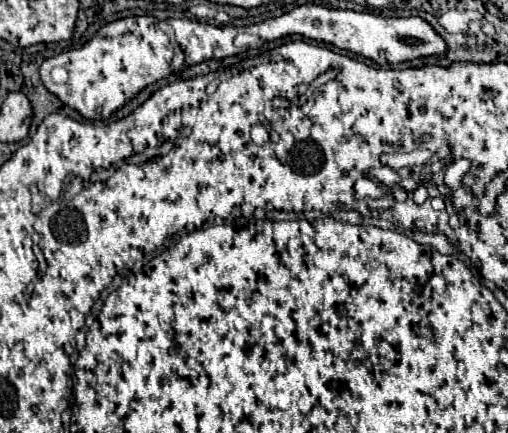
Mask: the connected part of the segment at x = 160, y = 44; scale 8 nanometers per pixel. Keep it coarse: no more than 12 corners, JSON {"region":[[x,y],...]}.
{"region":[[129,16],[41,64],[83,118],[109,118],[185,64],[239,54],[235,26]]}

